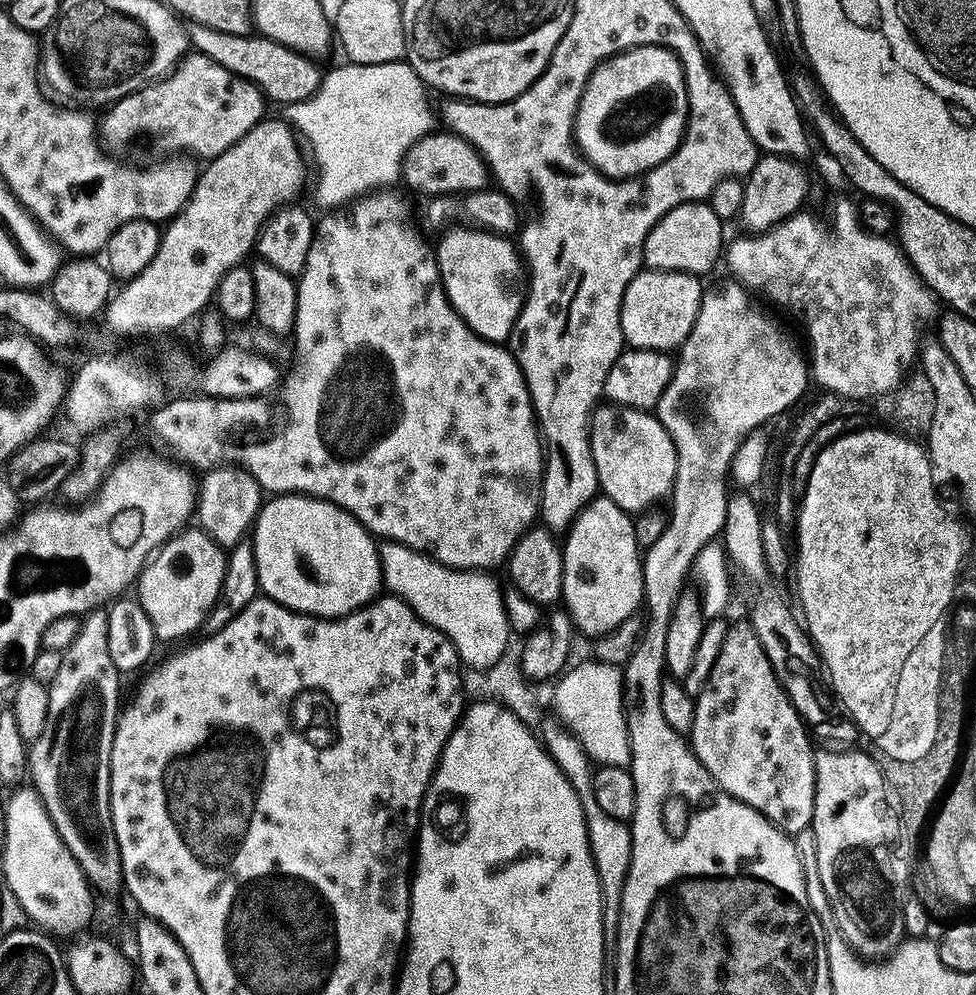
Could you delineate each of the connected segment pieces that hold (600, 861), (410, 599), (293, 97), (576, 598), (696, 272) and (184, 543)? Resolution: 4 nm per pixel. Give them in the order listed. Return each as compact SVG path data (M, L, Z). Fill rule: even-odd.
M546 716L538 726L541 743L545 752L551 757L559 769L566 774L567 780L574 786L575 793L582 802L584 816L588 820L588 841L594 858L594 866L598 870L598 882L604 899L604 942L605 945L615 945L620 921L620 899L626 886L626 874L630 870L632 857L632 829L625 821L610 818L602 806L598 806L598 798L594 798L592 773L594 766L591 757L582 747L575 735L555 717Z
M384 542L380 549L380 575L382 584L391 595L408 603L421 620L425 620L438 631L446 633L450 642L460 655L461 665L469 668L485 670L498 664L499 656L510 643L510 631L507 614L504 609L504 593L502 585L495 580L495 575L484 570L467 568L448 568L423 552L413 552L404 544Z
M189 23L186 28L188 43L199 55L218 62L234 75L249 80L256 85L269 101L279 106L310 99L316 92L322 77L322 69L313 57L305 56L292 48L282 46L273 40L267 40L259 34L239 36L238 34L222 34L222 30L210 30L210 26Z
M603 494L597 495L595 500L589 502L584 507L576 519L572 521L571 528L568 529L562 540L562 551L564 554L564 573L562 574L562 604L565 604L567 615L572 617L573 625L577 629L580 628L588 635L588 638L604 636L610 630L614 630L622 622L626 622L630 617L637 615L641 611L644 603L644 566L642 563L642 544L636 541L636 528L632 525L633 517L629 513L624 512L619 506L612 501L611 498Z
M706 202L679 204L674 210L667 212L650 230L644 243L644 264L658 272L688 272L692 276L703 277L716 263L721 263L722 253L726 248L724 240L725 221L714 214L714 210Z
M196 526L177 532L149 559L135 581L134 592L154 626L157 641L180 640L203 625L220 599L225 563L225 549Z

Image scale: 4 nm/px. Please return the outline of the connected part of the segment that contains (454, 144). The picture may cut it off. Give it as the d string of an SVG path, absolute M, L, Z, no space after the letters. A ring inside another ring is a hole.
M433 130L418 138L404 154L400 175L402 184L423 198L433 196L456 196L470 192L483 192L486 165L479 152L460 136L447 130Z

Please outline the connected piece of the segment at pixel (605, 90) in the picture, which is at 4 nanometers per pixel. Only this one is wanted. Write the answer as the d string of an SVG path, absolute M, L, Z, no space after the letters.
M647 44L641 48L630 48L626 52L617 52L614 56L609 56L588 75L588 81L584 87L584 93L580 99L580 105L576 111L576 126L574 129L574 139L577 148L580 149L580 155L593 164L595 168L600 169L606 176L613 180L626 180L633 177L643 176L649 168L656 168L666 158L670 158L676 153L676 148L680 145L680 140L684 136L684 128L688 125L688 87L684 81L684 68L680 65L680 59L676 53L668 48L662 48L658 44Z

